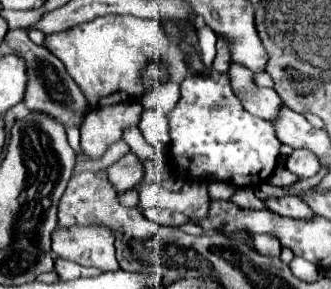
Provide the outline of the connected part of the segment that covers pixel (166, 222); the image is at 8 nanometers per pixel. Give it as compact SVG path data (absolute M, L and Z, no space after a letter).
M148 208L148 210L144 210L144 216L148 216L148 220L152 220L156 224L162 224L162 226L182 226L182 224L190 222L182 214L174 214L174 212L160 210L160 208Z

